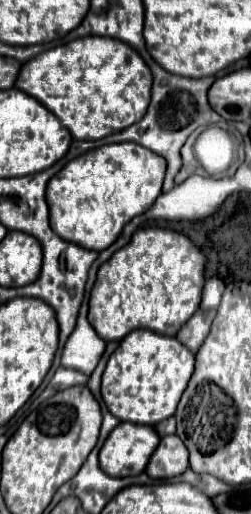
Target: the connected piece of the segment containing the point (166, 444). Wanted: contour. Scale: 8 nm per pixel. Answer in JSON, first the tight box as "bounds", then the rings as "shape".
{"bounds":[147,435,189,479],"shape":[[[167,435],[161,439],[153,459],[149,461],[147,475],[151,479],[169,479],[181,475],[189,467],[189,451],[177,435]]]}

